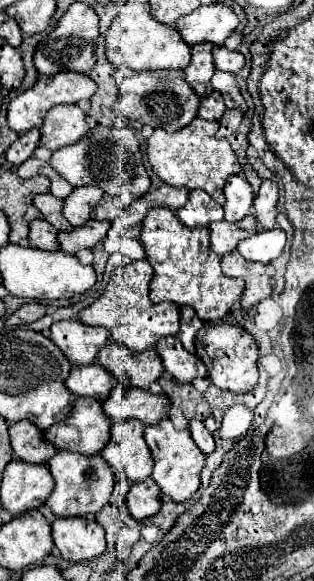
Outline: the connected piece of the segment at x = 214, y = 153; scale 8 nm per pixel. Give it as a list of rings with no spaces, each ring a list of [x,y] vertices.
[[[194,118],[188,126],[166,132],[164,128],[154,128],[154,134],[148,138],[148,162],[152,170],[172,186],[184,186],[188,190],[200,188],[206,190],[218,204],[224,204],[224,182],[232,174],[240,174],[242,166],[226,138],[216,138],[218,122]]]

